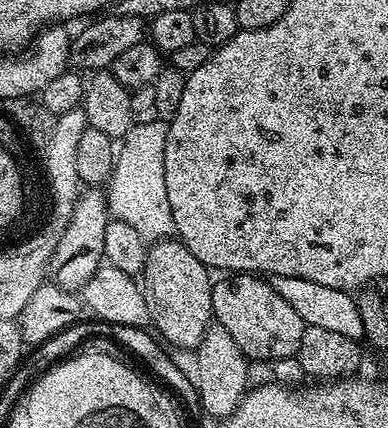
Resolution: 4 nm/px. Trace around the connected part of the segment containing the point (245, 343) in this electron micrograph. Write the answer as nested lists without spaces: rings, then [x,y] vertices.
[[[226,273],[215,278],[212,283],[213,322],[228,329],[228,334],[236,340],[236,345],[246,355],[247,360],[289,359],[298,354],[300,337],[307,325],[300,316],[272,289],[265,278],[254,273]]]

